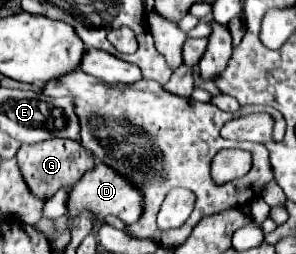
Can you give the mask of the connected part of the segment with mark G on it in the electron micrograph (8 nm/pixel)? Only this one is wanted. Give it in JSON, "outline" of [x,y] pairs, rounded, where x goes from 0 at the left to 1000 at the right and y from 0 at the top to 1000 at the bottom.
{"outline":[[[166,547],[111,571],[71,571],[57,594],[57,634],[105,760],[145,783],[179,776],[206,736],[247,736],[280,697],[280,681],[314,665],[307,602],[280,587],[267,555],[240,547]]]}

